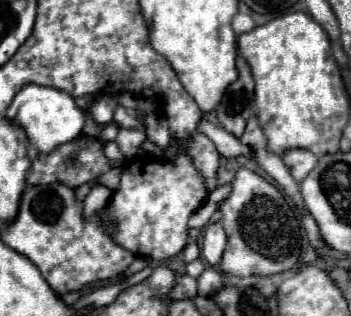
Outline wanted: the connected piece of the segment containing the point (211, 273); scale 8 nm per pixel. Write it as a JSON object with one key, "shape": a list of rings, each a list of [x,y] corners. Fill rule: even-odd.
{"shape":[[[206,268],[200,276],[198,276],[198,296],[206,296],[212,298],[216,292],[222,290],[222,272],[218,268]]]}

